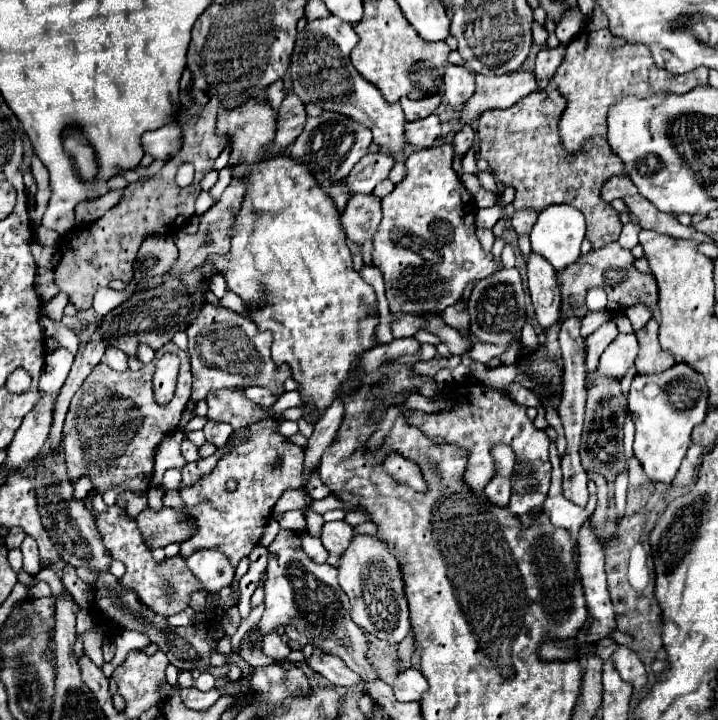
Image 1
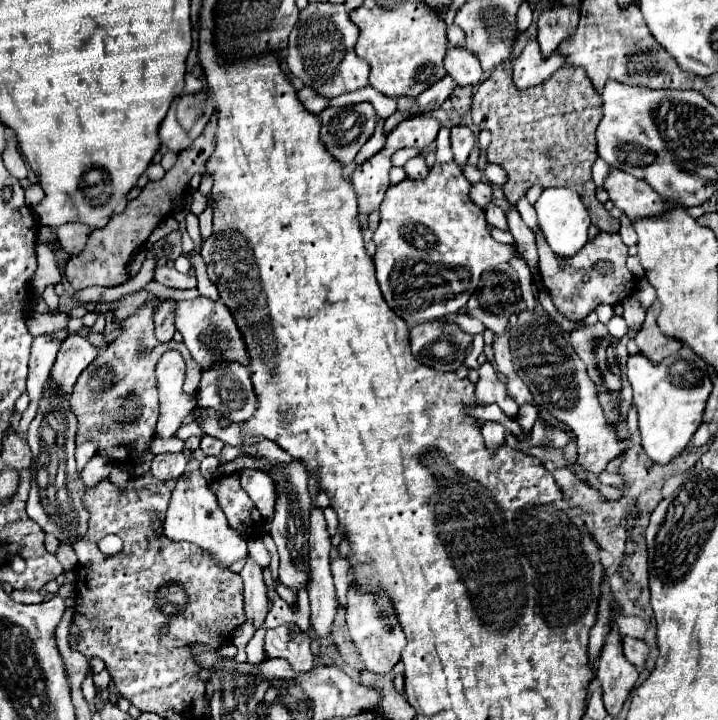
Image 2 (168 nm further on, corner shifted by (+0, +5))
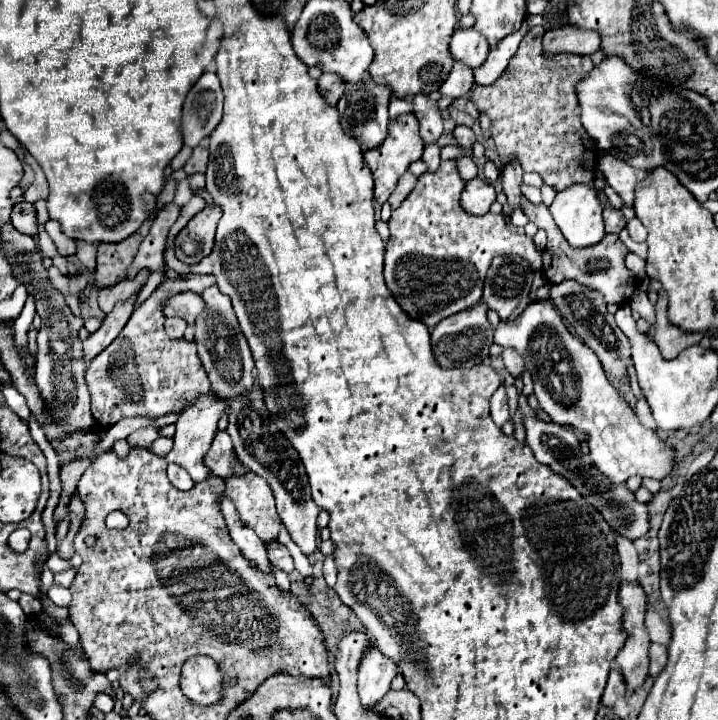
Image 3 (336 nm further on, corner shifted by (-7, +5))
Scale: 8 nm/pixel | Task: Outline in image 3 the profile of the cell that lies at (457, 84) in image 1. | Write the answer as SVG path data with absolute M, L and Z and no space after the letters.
M474 27L470 29L456 29L450 37L450 53L456 61L462 61L464 65L476 69L480 67L488 57L490 45L482 33L478 33Z

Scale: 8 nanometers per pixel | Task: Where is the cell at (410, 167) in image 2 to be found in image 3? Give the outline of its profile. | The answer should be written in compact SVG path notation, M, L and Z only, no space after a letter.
M436 143L426 145L422 159L428 163L428 171L434 171L440 165L440 147Z

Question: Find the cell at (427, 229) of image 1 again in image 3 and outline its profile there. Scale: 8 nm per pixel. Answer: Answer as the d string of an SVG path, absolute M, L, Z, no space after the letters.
M442 161L436 171L418 177L408 199L392 211L388 221L390 239L386 241L384 279L396 303L412 317L434 329L438 321L476 305L482 297L482 285L494 255L518 253L530 261L534 271L542 267L542 255L532 239L506 227L504 215L470 215L460 207L464 181L458 175L456 161Z

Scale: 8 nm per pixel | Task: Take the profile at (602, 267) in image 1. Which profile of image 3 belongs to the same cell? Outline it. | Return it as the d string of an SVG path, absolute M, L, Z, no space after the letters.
M522 197L520 201L520 207L522 211L526 213L526 217L536 223L538 227L542 227L546 233L548 233L548 245L546 245L546 253L544 253L544 265L542 265L542 271L546 275L546 279L550 283L560 283L562 277L568 277L568 279L574 279L590 289L598 289L608 303L616 303L616 305L622 305L626 303L634 291L636 291L636 277L632 275L632 271L626 269L624 265L624 257L628 253L626 245L618 239L618 235L606 235L600 243L596 245L588 245L588 247L570 247L564 239L564 235L560 233L558 225L554 223L550 211L546 205L534 205L530 203L526 197Z

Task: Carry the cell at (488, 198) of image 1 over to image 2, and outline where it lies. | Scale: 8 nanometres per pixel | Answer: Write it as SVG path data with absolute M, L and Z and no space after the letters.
M475 183L471 187L471 201L475 201L479 207L487 207L491 203L491 185L489 183Z

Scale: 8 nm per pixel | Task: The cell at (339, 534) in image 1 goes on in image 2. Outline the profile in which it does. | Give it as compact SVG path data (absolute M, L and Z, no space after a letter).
M333 545L331 547L331 573L333 573L333 581L335 581L335 589L337 589L337 601L339 605L347 607L347 587L349 587L349 571L351 571L351 565L349 565L349 559L341 557L339 549Z

